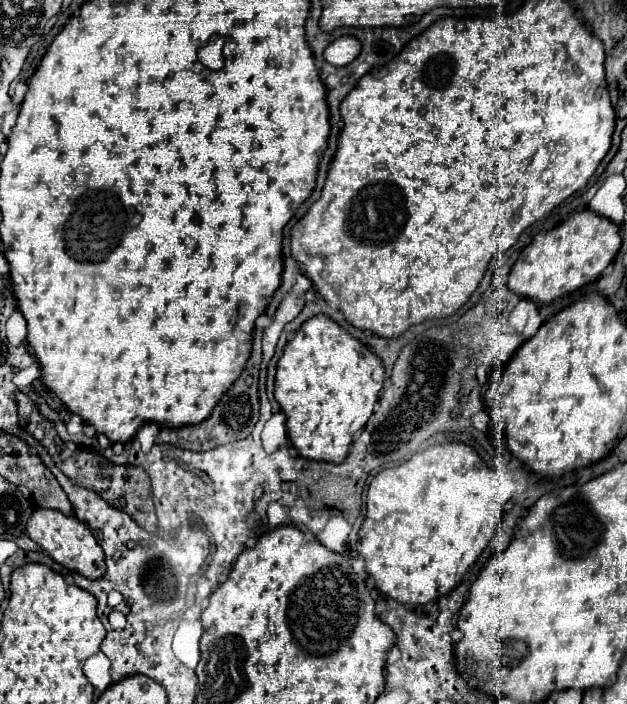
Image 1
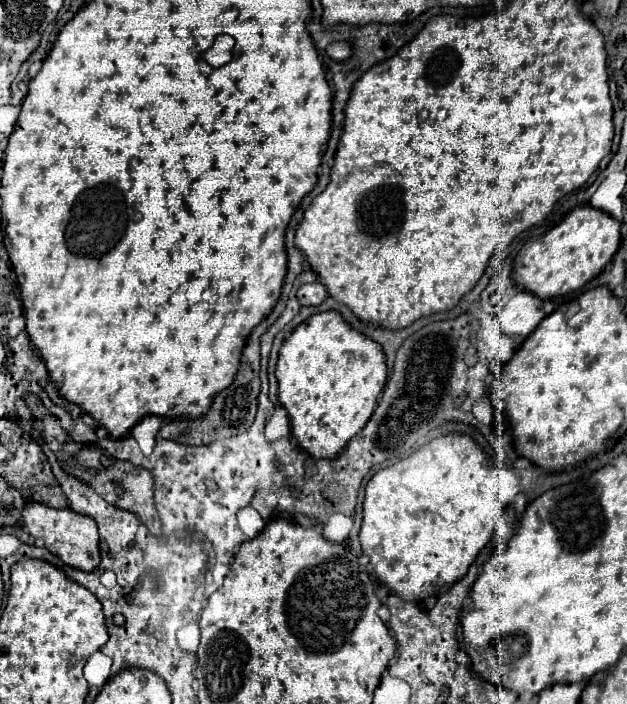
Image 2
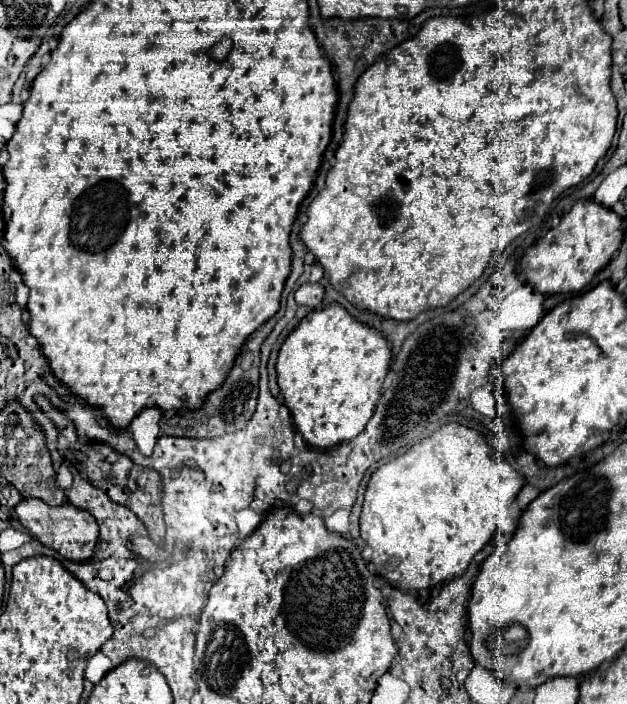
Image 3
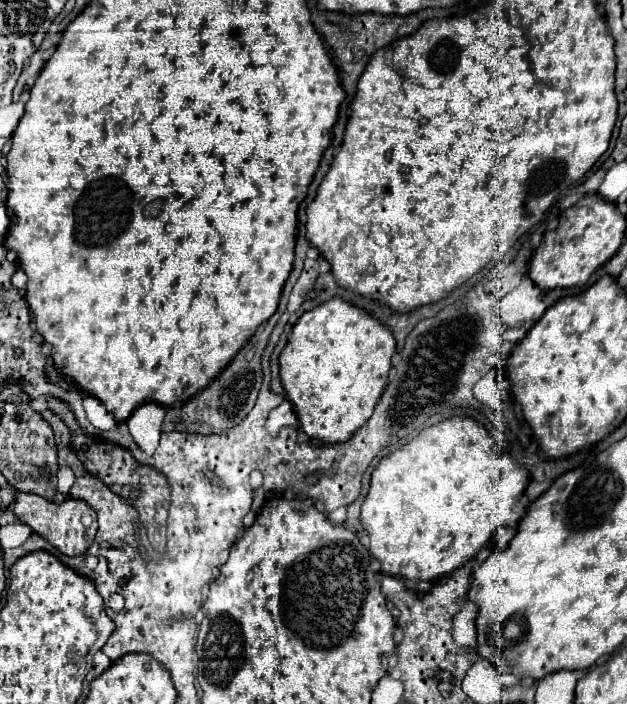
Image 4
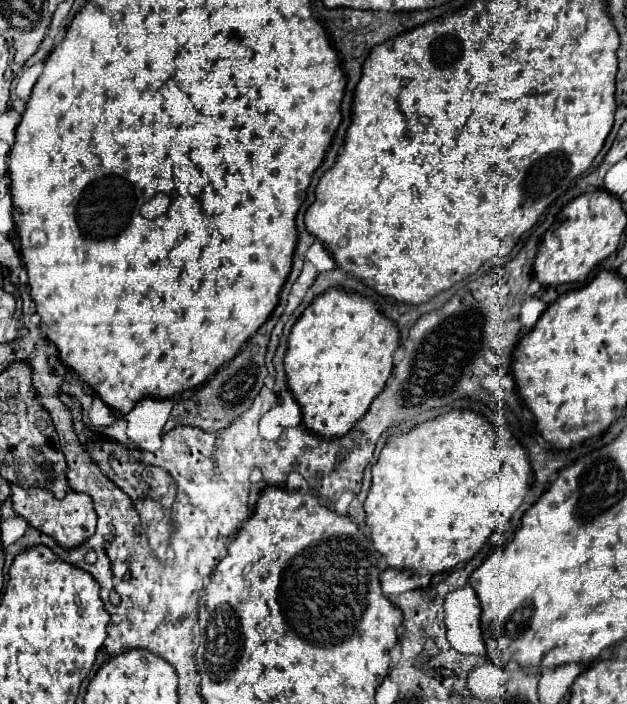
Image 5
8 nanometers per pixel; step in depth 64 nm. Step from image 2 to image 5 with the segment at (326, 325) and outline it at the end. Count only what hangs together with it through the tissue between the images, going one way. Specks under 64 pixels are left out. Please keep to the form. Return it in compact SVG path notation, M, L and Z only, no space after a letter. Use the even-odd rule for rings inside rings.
M328 288L316 296L314 302L302 312L298 322L292 326L288 338L288 352L284 358L288 388L302 408L302 422L308 430L322 436L344 436L358 418L364 416L370 402L382 392L392 366L394 352L400 346L398 326L386 318L374 300L344 288Z

